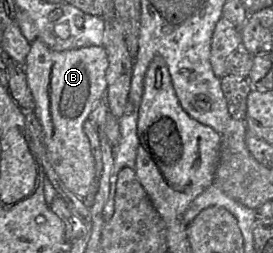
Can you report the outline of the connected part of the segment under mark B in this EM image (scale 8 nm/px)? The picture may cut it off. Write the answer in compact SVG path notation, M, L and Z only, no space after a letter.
M38 38L31 42L23 65L49 160L63 185L81 199L92 191L95 176L95 159L83 126L97 101L105 97L107 67L102 46L54 51Z

